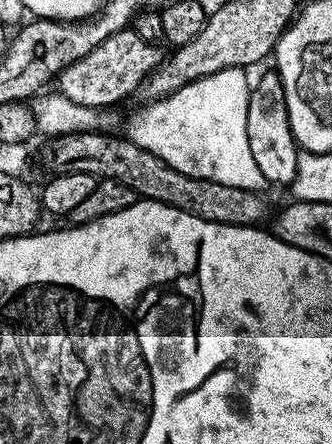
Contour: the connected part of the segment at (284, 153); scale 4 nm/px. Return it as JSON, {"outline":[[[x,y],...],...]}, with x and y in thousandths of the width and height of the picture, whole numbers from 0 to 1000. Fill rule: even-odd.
{"outline":[[[831,160],[792,167],[750,203],[744,331],[756,331],[756,351],[768,358],[768,376],[780,376],[789,410],[880,419],[895,392],[901,329],[870,284],[858,248],[858,207],[846,194],[846,173]]]}

